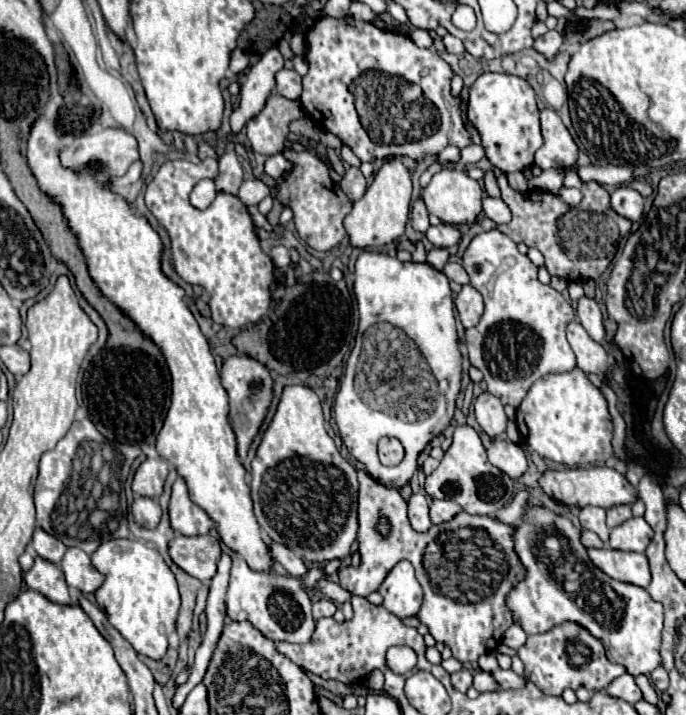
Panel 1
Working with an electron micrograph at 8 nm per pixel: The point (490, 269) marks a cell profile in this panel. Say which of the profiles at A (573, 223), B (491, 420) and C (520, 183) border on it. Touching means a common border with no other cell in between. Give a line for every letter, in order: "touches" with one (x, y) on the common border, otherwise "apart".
A: touches (507, 235)
B: touches (495, 396)
C: apart

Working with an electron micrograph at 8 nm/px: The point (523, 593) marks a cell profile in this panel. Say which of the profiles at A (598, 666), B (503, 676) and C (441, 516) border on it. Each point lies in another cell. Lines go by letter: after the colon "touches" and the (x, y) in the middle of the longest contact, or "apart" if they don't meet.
A: touches (589, 633)
B: apart
C: apart

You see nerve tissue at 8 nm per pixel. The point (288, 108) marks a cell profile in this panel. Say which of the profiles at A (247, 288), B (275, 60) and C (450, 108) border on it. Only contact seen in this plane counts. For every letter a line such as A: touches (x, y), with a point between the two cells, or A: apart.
A: apart
B: touches (260, 111)
C: touches (301, 107)

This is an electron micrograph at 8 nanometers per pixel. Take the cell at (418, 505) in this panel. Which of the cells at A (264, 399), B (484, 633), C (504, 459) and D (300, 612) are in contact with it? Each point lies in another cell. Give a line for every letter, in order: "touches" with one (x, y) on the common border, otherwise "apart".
A: apart
B: touches (411, 524)
C: apart
D: apart

